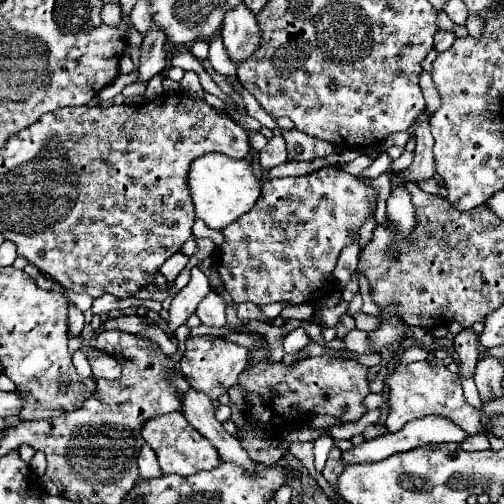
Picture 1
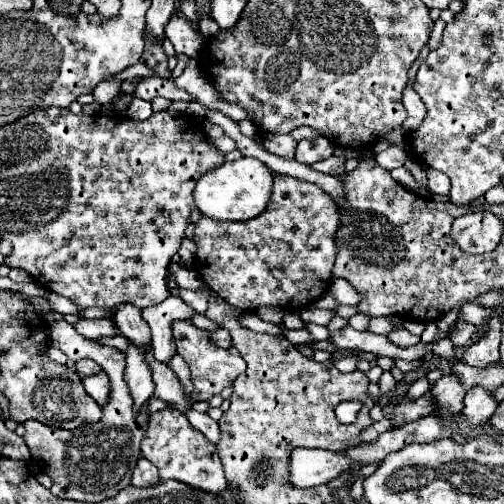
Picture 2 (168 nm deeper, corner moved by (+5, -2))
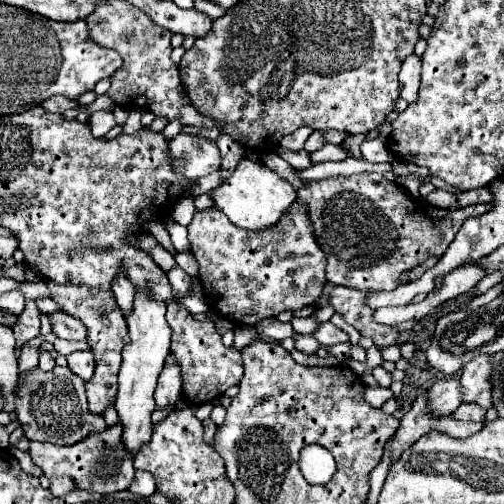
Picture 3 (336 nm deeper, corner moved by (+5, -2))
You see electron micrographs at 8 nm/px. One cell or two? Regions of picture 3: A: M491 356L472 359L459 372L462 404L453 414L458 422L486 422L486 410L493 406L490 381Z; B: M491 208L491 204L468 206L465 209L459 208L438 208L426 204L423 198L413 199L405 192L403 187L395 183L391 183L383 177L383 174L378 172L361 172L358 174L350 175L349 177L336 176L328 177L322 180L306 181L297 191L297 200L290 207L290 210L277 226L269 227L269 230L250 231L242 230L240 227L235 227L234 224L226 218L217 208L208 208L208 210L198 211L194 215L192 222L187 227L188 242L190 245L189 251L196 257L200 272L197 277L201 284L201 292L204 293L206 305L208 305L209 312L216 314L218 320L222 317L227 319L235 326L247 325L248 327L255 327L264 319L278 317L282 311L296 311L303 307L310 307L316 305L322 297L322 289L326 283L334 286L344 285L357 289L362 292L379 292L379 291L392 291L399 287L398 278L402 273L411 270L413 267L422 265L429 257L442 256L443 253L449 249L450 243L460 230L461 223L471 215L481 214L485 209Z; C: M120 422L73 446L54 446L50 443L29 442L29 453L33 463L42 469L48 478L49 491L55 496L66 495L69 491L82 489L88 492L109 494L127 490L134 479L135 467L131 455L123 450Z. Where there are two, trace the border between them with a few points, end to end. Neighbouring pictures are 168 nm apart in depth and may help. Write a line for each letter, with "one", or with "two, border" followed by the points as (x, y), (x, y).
A: two, border (462, 402), (474, 403), (485, 410)
B: two, border (297, 199), (309, 219), (314, 240), (324, 254), (326, 260), (324, 276), (327, 282)
C: one

